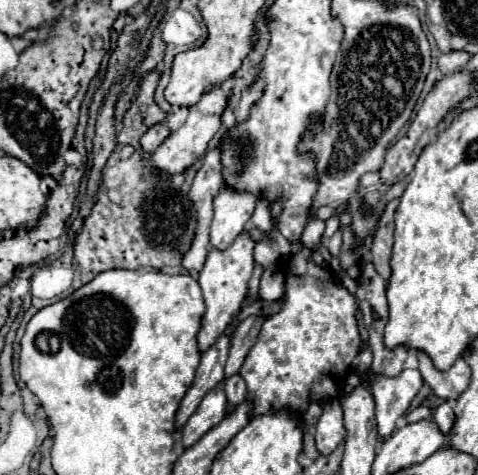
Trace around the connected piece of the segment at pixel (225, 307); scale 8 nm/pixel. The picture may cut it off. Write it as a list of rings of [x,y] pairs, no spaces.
[[[243,230],[233,240],[233,244],[229,248],[225,248],[225,250],[213,248],[207,254],[207,262],[205,262],[205,266],[199,274],[199,280],[197,280],[201,290],[203,290],[205,306],[207,306],[207,312],[203,316],[203,328],[199,330],[199,336],[197,336],[201,352],[205,352],[217,340],[217,336],[223,334],[227,324],[239,312],[239,308],[245,300],[245,294],[247,294],[247,286],[249,286],[249,280],[251,280],[251,274],[253,274],[253,266],[255,266],[253,248],[255,248],[255,240],[249,236],[247,230]]]

